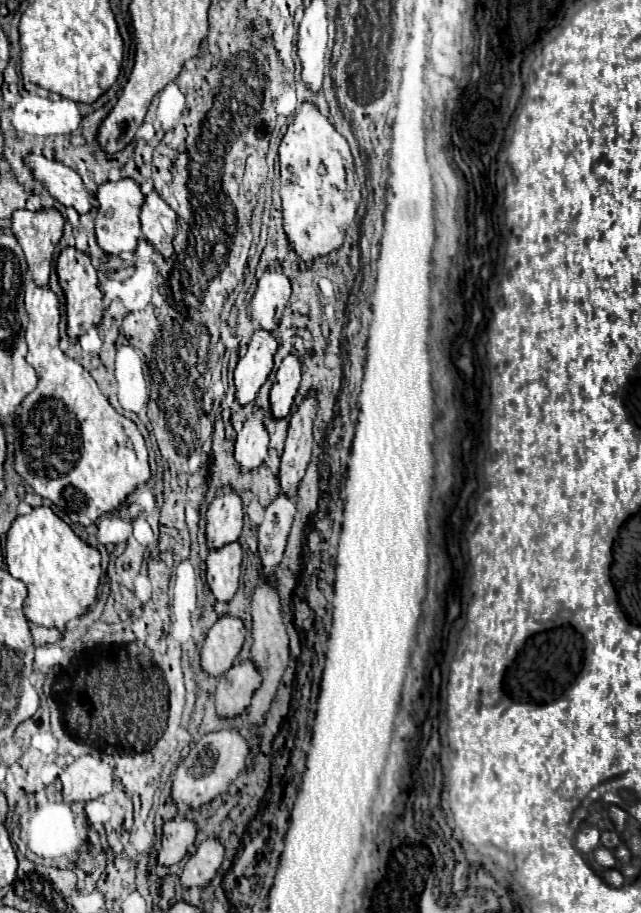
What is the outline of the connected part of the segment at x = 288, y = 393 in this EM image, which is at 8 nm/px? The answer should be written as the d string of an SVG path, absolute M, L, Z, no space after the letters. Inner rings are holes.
M286 356L270 390L270 412L276 420L286 418L290 414L298 386L300 386L300 362L296 356Z

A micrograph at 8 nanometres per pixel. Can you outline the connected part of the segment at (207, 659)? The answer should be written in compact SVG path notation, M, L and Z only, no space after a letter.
M222 616L210 628L206 642L200 650L200 666L210 678L224 676L240 654L244 644L244 624L238 618Z

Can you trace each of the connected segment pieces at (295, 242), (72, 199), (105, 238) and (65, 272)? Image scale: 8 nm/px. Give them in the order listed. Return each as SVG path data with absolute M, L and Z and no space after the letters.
M304 102L298 108L280 144L280 198L282 198L284 232L290 250L298 256L302 270L308 270L318 258L338 250L344 244L346 228L356 218L356 208L362 200L360 182L354 172L354 162L346 138L334 130L334 126L320 114L320 110L314 104L308 102Z
M26 154L24 164L32 170L32 176L50 192L54 200L76 208L78 214L84 214L92 208L82 178L72 168L64 166L62 162L48 160L42 154Z
M122 178L118 182L104 182L102 186L98 186L96 192L98 214L94 218L94 230L96 230L96 242L106 254L118 256L120 252L136 250L136 242L142 236L140 218L138 218L142 202L144 202L144 194L140 192L140 186L130 178Z
M64 248L56 262L56 274L58 274L58 284L66 298L66 332L70 338L78 338L88 328L96 326L102 320L102 292L100 292L96 268L90 264L84 252L78 252L74 248Z

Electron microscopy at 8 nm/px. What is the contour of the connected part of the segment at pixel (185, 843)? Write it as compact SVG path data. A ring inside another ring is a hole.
M170 820L164 824L162 830L162 842L158 850L158 864L160 866L172 866L178 864L186 852L188 846L194 844L196 838L196 826L190 820Z

